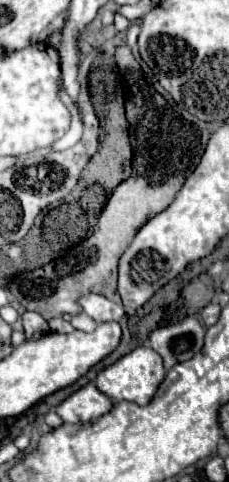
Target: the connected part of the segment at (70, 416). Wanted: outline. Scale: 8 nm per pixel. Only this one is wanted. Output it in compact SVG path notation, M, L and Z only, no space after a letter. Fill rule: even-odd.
M87 384L83 388L79 388L77 392L73 392L69 398L65 398L55 408L55 412L63 418L63 422L83 424L83 422L91 422L91 420L97 420L99 416L107 414L111 410L111 406L113 406L113 402L109 396L99 392L95 388L95 384Z

